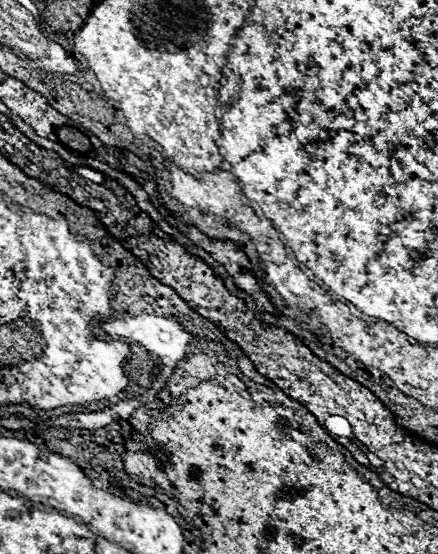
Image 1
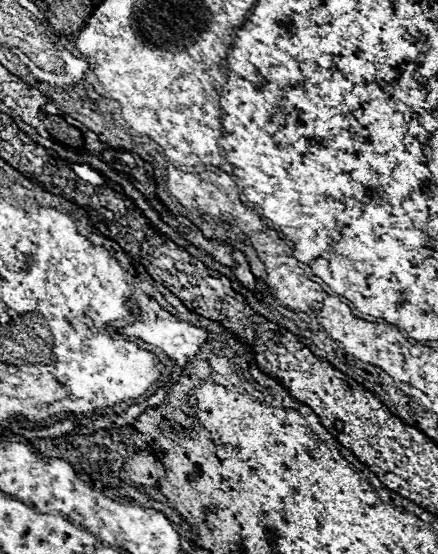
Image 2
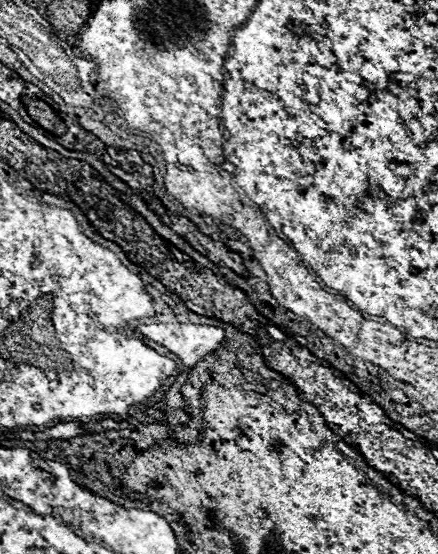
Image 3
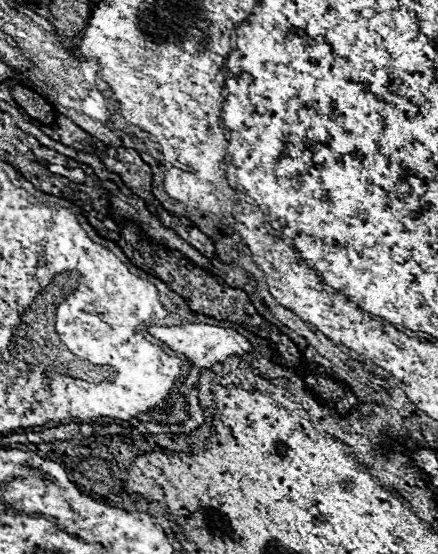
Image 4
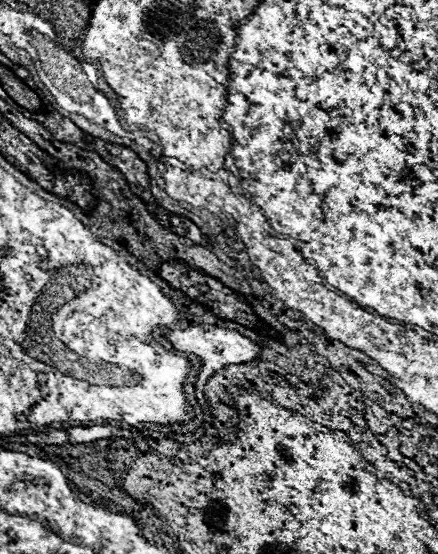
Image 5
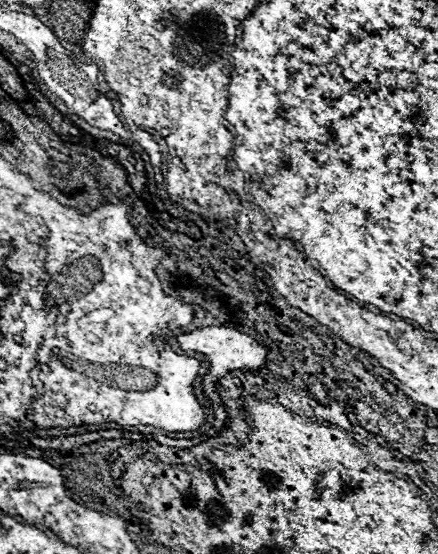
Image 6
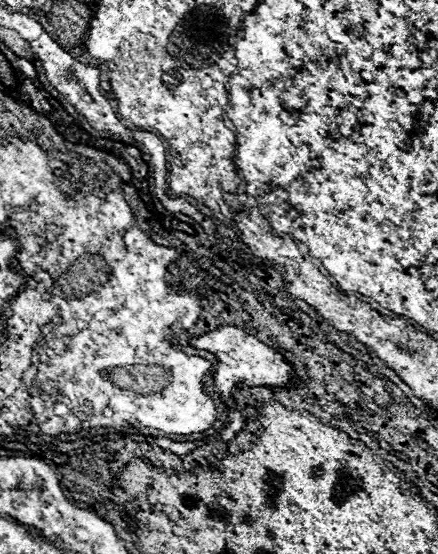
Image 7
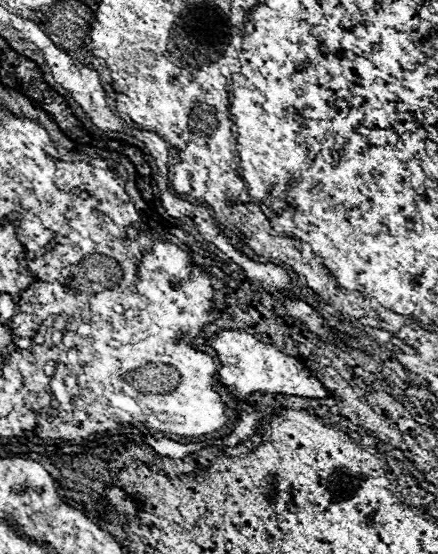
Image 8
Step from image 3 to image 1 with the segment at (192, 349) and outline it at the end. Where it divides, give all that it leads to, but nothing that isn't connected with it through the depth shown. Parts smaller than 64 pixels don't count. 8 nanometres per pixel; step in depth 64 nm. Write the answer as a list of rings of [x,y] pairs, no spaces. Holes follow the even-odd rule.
[[[138,314],[136,318],[116,318],[112,322],[104,322],[102,328],[110,336],[138,340],[150,354],[166,358],[168,368],[176,368],[176,364],[184,360],[188,342],[194,338],[194,334],[186,332],[184,326],[180,326],[176,320],[150,314]]]

